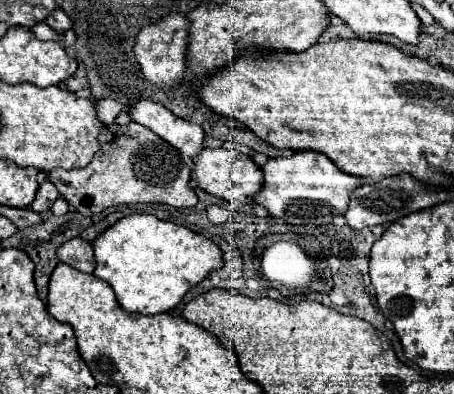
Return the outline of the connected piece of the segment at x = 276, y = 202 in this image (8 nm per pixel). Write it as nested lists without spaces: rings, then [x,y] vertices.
[[[296,151],[290,157],[272,157],[260,167],[264,183],[254,195],[256,205],[262,205],[268,215],[290,225],[324,225],[348,209],[350,193],[358,187],[358,177],[340,171],[326,155],[312,151]]]

